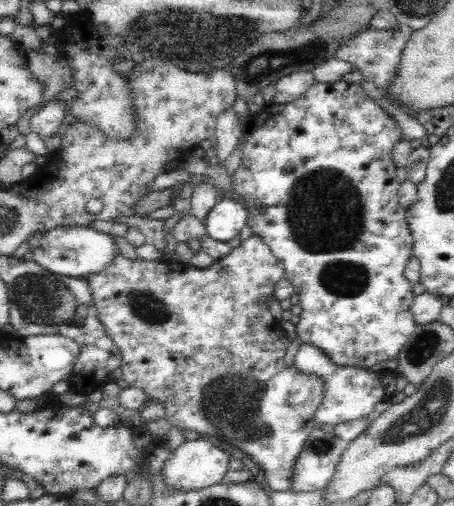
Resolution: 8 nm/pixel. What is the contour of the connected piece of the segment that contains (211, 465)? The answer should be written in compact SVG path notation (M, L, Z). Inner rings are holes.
M200 437L195 440L184 441L168 455L163 464L163 481L172 490L206 489L219 484L228 471L230 455L222 448L214 446L208 439Z

